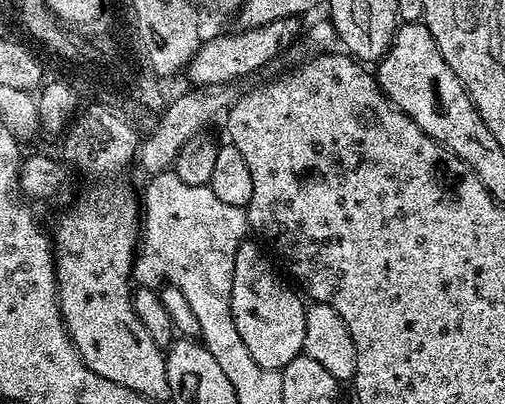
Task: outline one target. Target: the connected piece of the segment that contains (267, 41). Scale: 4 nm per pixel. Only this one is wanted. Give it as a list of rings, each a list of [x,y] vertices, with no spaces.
[[[294,16],[284,20],[275,20],[269,26],[260,26],[254,30],[244,30],[237,34],[221,34],[218,38],[202,41],[197,54],[189,61],[187,75],[197,88],[206,86],[228,86],[236,83],[236,78],[245,78],[256,70],[261,70],[281,50],[281,45],[289,46],[297,37],[302,37],[302,19]]]

